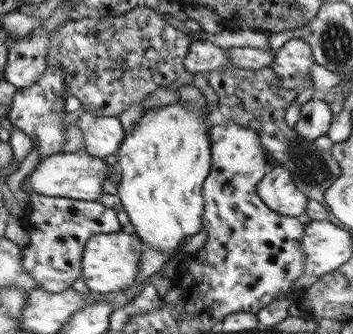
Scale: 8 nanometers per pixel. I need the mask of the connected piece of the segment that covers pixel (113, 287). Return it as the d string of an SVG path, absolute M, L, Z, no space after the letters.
M116 233L93 235L83 246L80 260L80 277L89 292L104 295L129 288L135 281L137 263L144 247L133 235Z

